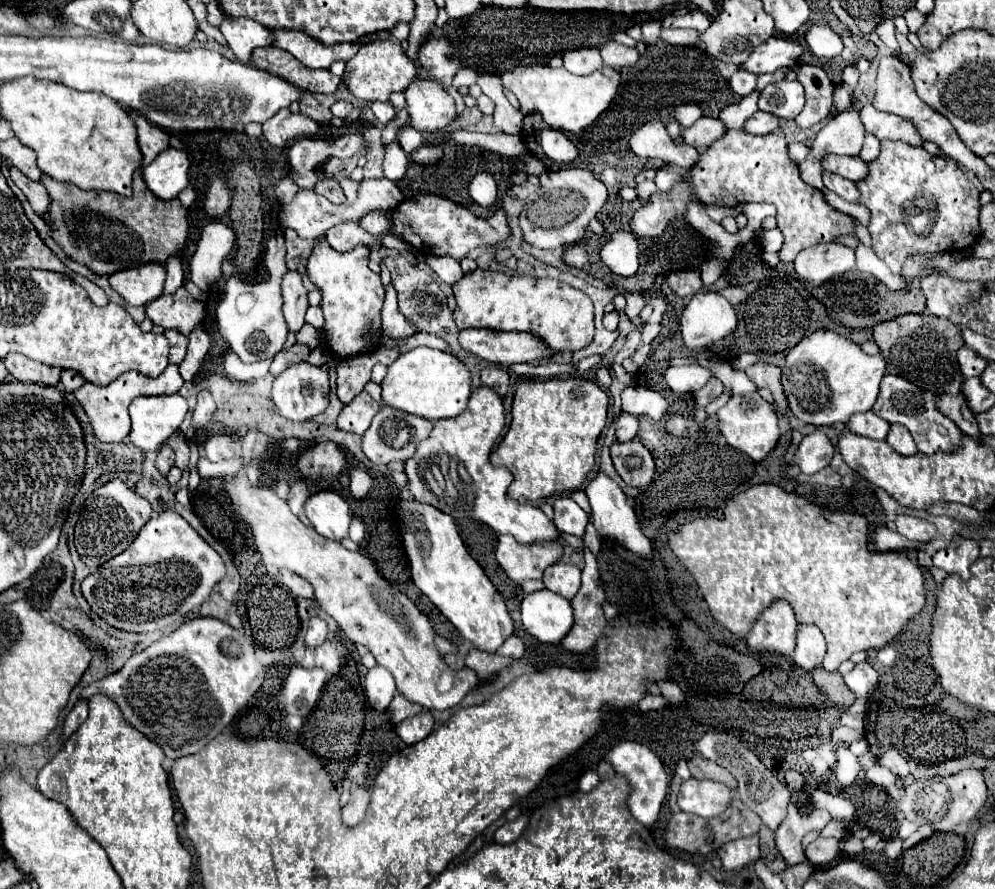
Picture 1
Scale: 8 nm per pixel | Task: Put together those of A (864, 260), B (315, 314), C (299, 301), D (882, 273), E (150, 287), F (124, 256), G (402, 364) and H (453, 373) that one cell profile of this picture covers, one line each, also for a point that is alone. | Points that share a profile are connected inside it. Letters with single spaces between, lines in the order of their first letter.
A D
B
C
E
F
G H

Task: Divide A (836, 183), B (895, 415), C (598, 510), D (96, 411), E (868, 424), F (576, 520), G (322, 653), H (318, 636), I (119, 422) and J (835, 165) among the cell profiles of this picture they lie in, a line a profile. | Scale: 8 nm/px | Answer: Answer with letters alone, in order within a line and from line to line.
A
B
C
D I
E
F
G
H
J

